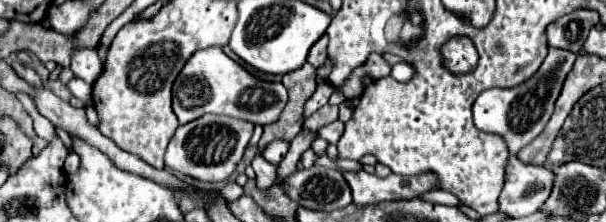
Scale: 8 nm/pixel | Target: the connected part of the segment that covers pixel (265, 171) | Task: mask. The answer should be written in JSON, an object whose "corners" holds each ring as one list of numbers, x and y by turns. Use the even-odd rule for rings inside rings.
{"corners":[[257,153,255,159,253,159,253,163,251,163,251,167,255,169,257,187,259,189,265,189,265,187,269,187,269,185,273,185,277,181,277,169,279,169,279,165,273,165,273,163,265,161,263,155]]}

